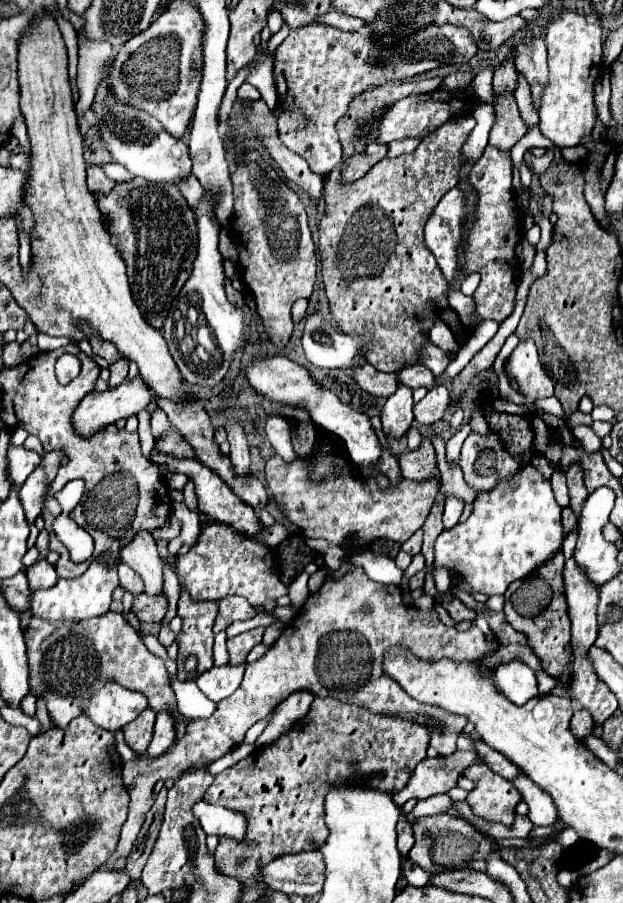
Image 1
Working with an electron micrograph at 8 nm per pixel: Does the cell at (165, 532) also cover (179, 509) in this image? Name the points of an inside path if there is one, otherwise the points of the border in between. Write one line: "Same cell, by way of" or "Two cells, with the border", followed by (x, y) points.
Two cells, with the border (169, 540), (177, 538), (182, 529), (181, 521), (179, 521), (177, 518), (171, 515)

